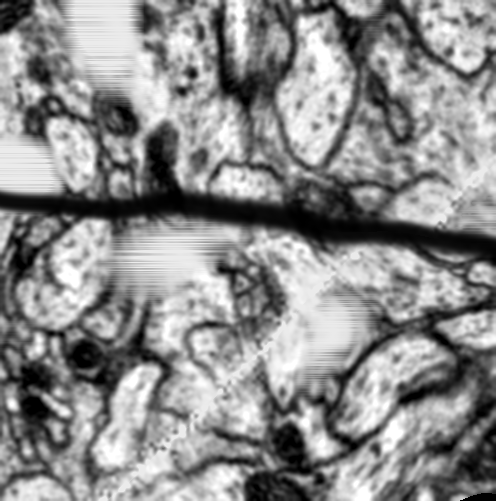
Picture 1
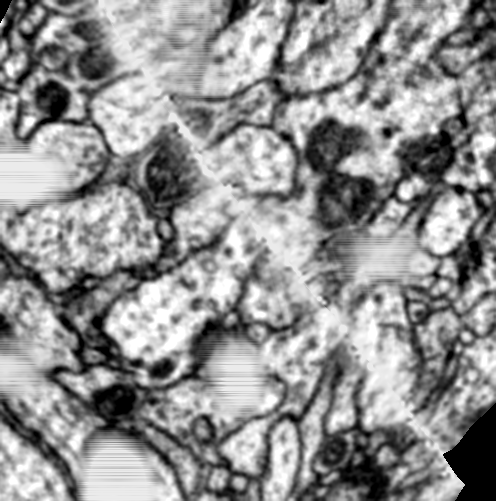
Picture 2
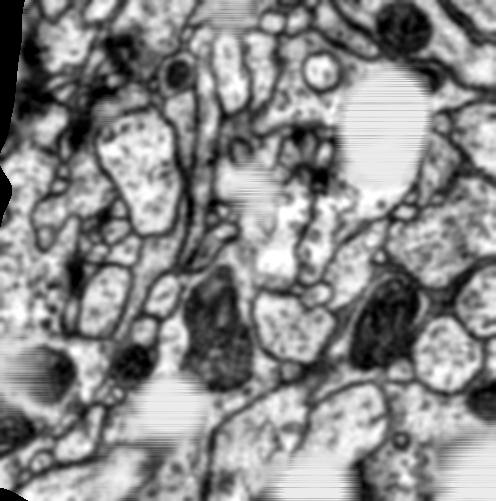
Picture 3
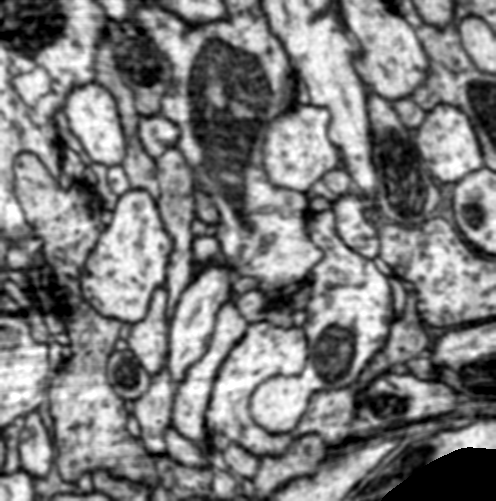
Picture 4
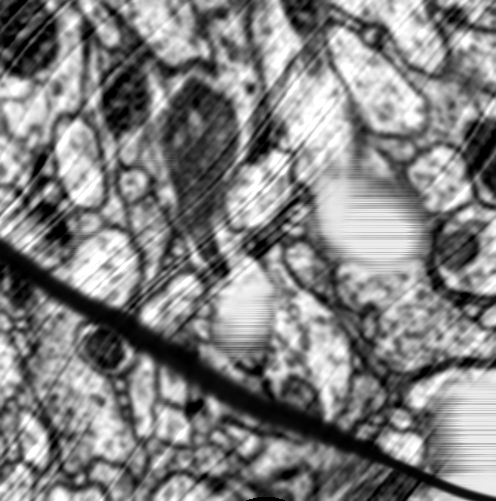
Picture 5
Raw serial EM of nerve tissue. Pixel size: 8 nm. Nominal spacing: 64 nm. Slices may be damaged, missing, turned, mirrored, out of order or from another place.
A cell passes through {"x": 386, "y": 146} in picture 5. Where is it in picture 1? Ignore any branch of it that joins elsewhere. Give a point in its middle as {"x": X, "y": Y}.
{"x": 365, "y": 196}

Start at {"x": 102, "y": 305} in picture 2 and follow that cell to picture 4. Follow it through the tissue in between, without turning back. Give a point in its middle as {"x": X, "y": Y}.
{"x": 408, "y": 340}

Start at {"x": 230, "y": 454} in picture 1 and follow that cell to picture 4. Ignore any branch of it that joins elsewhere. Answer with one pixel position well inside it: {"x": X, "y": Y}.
{"x": 303, "y": 458}

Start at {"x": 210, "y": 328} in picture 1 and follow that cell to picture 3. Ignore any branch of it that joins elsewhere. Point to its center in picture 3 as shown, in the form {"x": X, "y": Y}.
{"x": 293, "y": 103}

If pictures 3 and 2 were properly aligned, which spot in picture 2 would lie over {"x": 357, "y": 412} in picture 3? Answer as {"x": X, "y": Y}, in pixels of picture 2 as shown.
{"x": 221, "y": 70}

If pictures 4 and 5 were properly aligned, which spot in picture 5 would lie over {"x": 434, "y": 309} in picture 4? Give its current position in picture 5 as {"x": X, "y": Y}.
{"x": 392, "y": 350}

